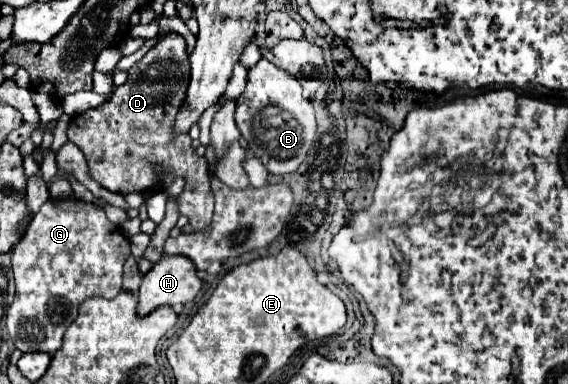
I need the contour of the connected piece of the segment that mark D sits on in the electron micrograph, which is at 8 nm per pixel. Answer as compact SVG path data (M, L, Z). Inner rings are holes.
M168 33L162 37L162 41L156 47L152 47L152 51L146 53L144 59L140 59L138 63L134 63L130 67L128 81L124 85L116 87L114 97L110 101L102 103L96 109L90 109L86 113L72 117L66 135L68 135L68 141L72 141L84 153L86 161L88 161L90 177L112 193L120 193L120 195L148 193L150 189L166 193L166 189L170 187L170 183L176 177L184 177L186 187L176 199L180 203L180 213L190 219L186 229L188 229L188 233L192 233L192 231L200 231L210 225L210 219L214 213L214 197L210 191L210 175L208 175L206 159L198 157L196 151L190 147L190 141L192 141L190 135L178 135L176 139L172 137L172 123L182 105L182 99L186 97L188 81L190 81L190 61L188 61L188 53L186 53L186 41L182 35ZM154 165L162 165L168 169L168 175L164 177L164 185L156 185L158 177L154 173Z

